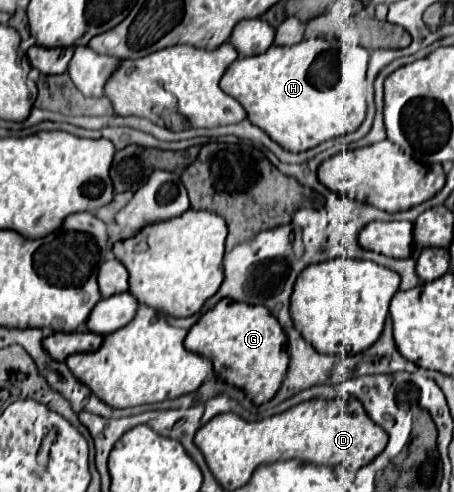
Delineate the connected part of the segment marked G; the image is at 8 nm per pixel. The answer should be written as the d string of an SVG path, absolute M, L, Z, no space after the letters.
M229 298L219 300L189 328L185 348L209 358L211 376L241 388L257 406L269 402L277 394L289 364L287 336L275 316L265 306L251 306Z

